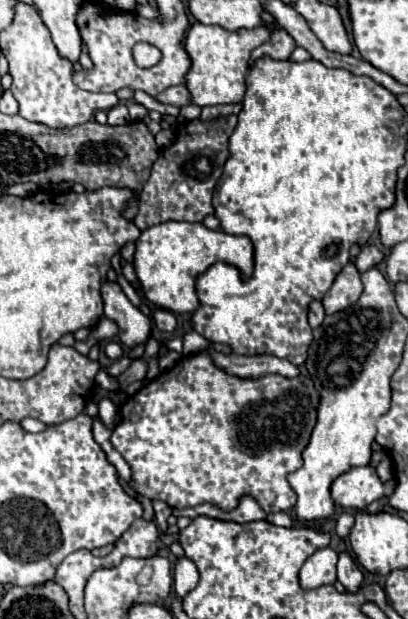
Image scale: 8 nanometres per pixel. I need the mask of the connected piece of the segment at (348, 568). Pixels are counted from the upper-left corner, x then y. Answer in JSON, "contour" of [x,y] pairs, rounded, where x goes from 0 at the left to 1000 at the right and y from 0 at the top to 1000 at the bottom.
{"contour":[[[853,892],[833,895],[833,905],[828,905],[828,937],[843,943],[843,950],[853,956],[873,956],[882,950],[882,943],[887,943],[887,924],[868,911],[868,905],[863,905],[863,898]]]}

